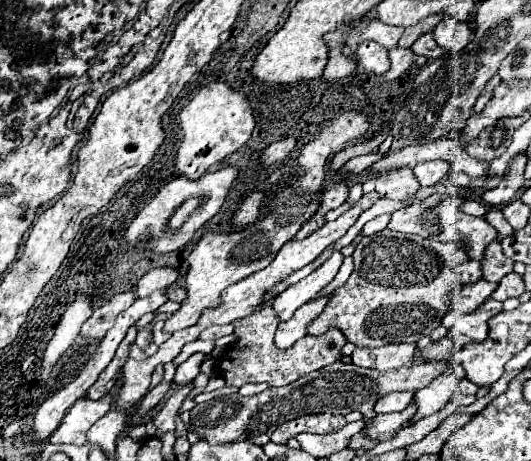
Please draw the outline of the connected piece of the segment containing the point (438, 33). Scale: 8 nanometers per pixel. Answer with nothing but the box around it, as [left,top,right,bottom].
[432,18,472,54]

